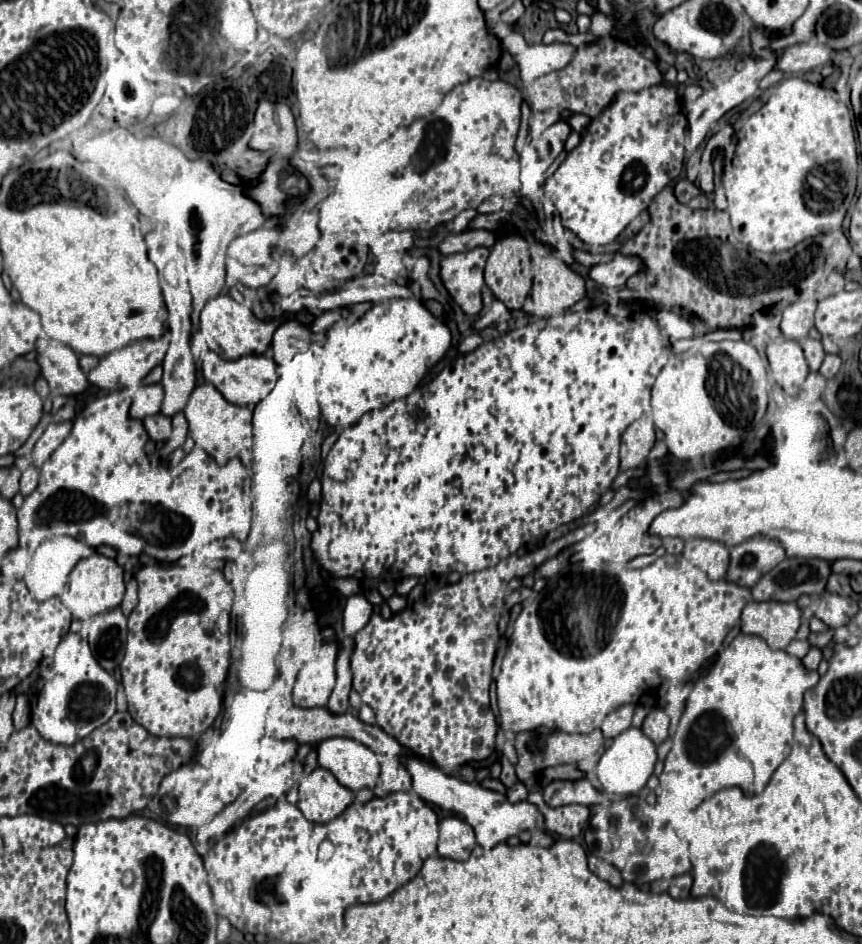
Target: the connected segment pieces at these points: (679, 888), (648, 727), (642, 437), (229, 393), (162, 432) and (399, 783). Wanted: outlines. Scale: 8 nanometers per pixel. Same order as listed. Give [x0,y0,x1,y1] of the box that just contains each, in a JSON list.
[[668,873,692,899],[642,709,670,745],[620,419,656,469],[202,351,278,405],[142,413,172,441],[380,757,412,793]]

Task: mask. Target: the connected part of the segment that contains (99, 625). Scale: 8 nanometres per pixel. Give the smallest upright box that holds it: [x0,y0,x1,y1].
[88,607,126,671]

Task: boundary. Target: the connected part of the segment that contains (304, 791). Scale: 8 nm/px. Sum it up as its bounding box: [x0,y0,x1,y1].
[298,767,354,823]

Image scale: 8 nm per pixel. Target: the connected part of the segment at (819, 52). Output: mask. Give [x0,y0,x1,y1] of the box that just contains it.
[776,41,832,73]

